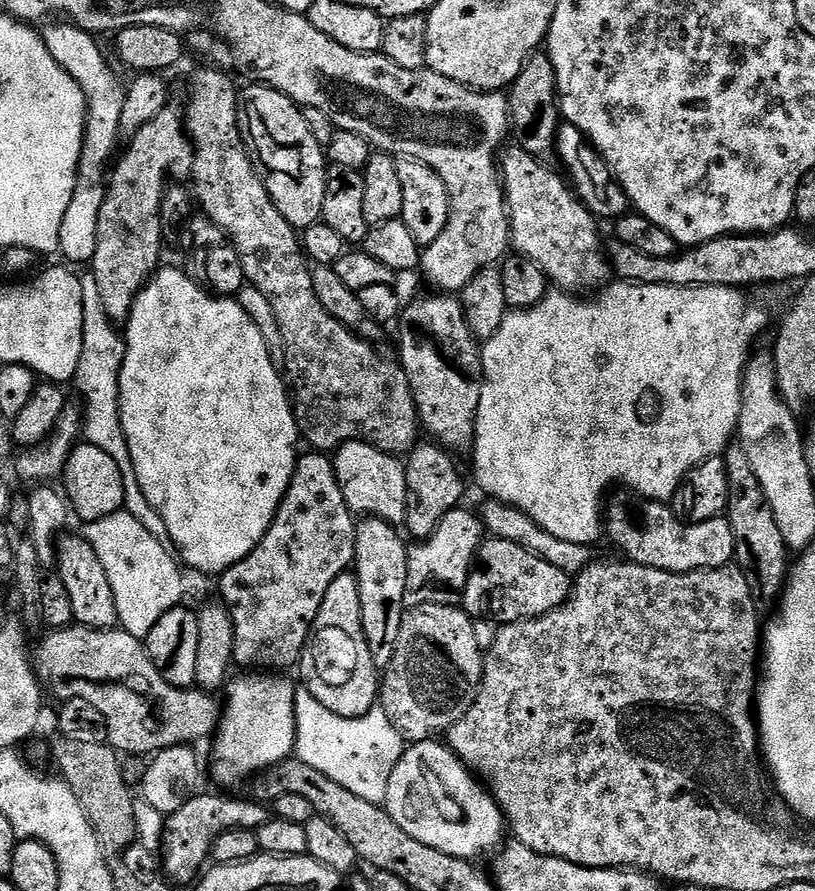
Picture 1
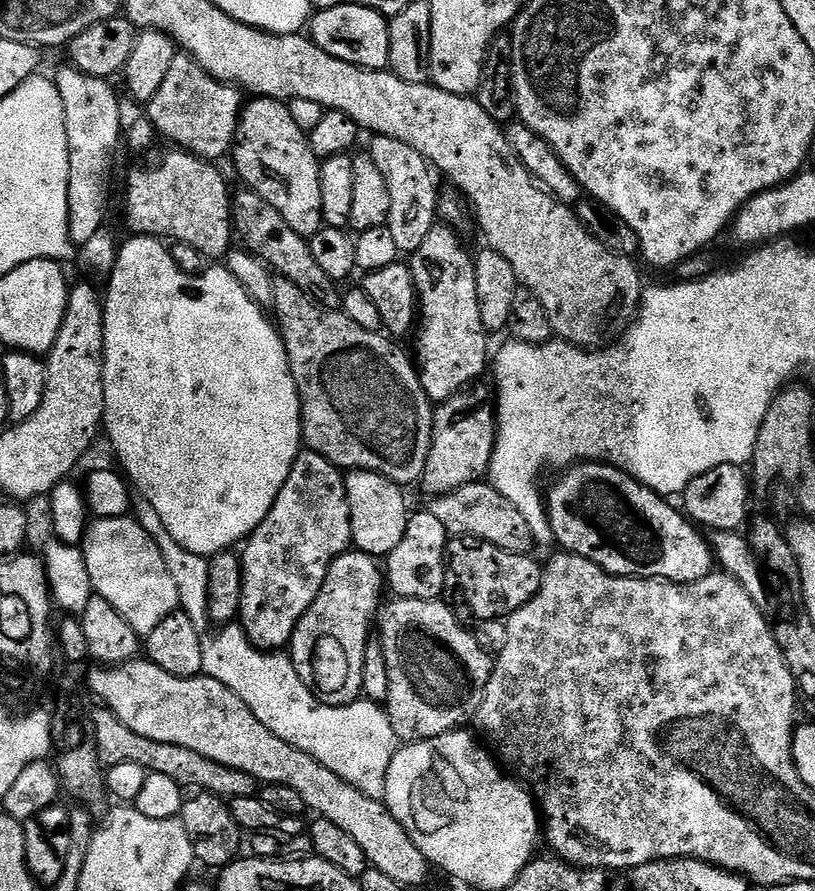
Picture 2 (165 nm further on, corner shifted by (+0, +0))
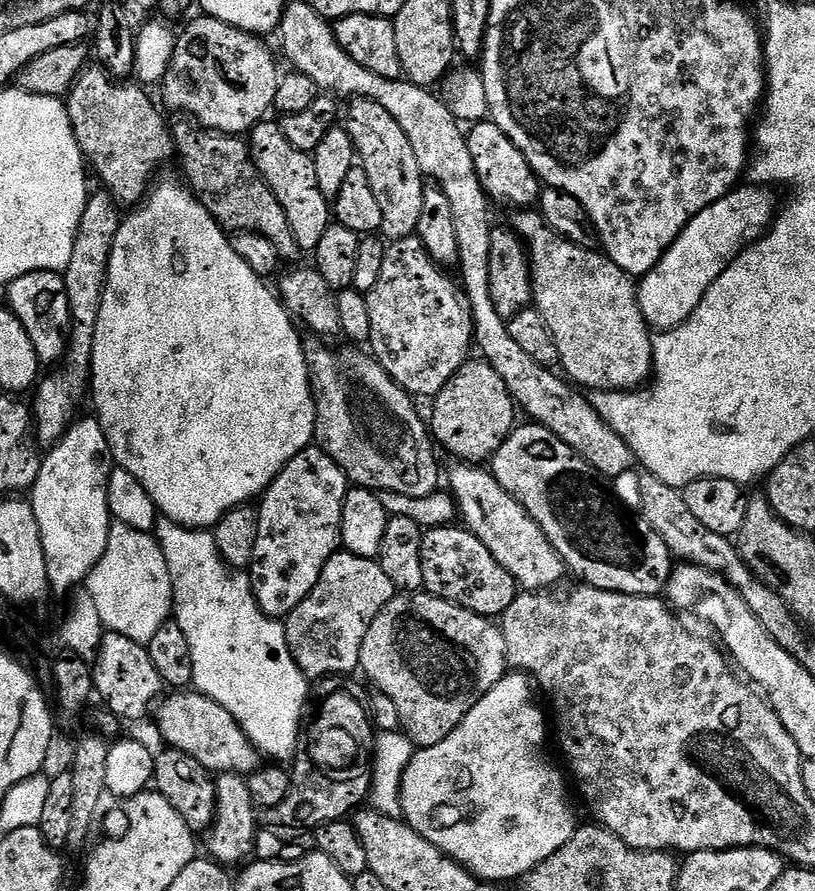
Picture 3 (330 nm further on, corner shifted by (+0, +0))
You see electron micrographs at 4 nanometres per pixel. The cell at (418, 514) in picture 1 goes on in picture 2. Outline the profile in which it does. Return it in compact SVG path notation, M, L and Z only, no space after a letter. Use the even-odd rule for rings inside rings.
M480 382L435 405L430 454L426 458L426 470L419 481L428 491L429 497L445 496L487 477L496 445L496 414L493 404L493 389Z

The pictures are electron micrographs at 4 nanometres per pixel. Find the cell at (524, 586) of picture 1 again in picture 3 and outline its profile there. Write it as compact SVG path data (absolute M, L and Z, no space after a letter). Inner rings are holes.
M445 526L429 528L422 538L423 591L429 596L448 600L479 616L503 617L504 612L518 595L518 585L513 578L486 550L483 544L467 527Z

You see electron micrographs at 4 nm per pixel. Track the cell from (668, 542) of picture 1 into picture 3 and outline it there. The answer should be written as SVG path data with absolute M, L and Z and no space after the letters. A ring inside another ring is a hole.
M524 422L513 428L506 442L502 442L500 449L492 456L490 471L497 482L527 510L530 518L538 522L556 553L571 571L573 568L581 576L579 579L583 583L598 590L631 596L659 597L667 589L668 580L672 577L674 557L666 542L662 542L662 534L658 534L658 530L654 530L654 526L650 526L650 522L639 515L631 516L604 485L604 473L587 464L550 430L535 422Z

